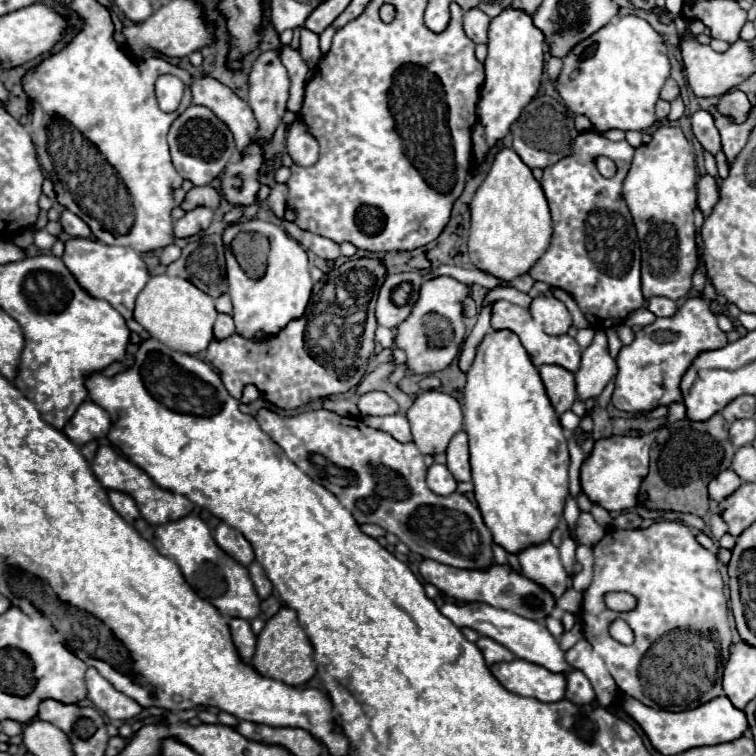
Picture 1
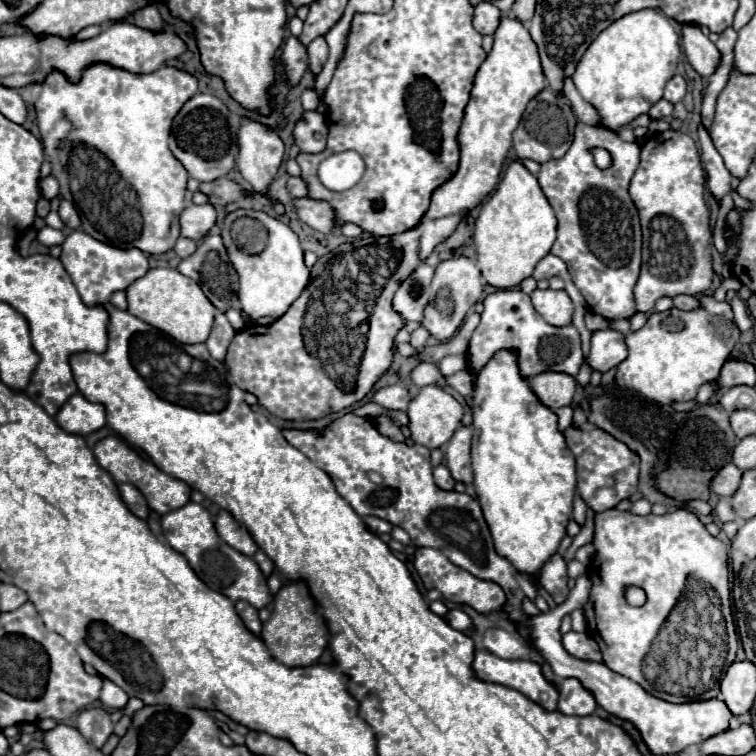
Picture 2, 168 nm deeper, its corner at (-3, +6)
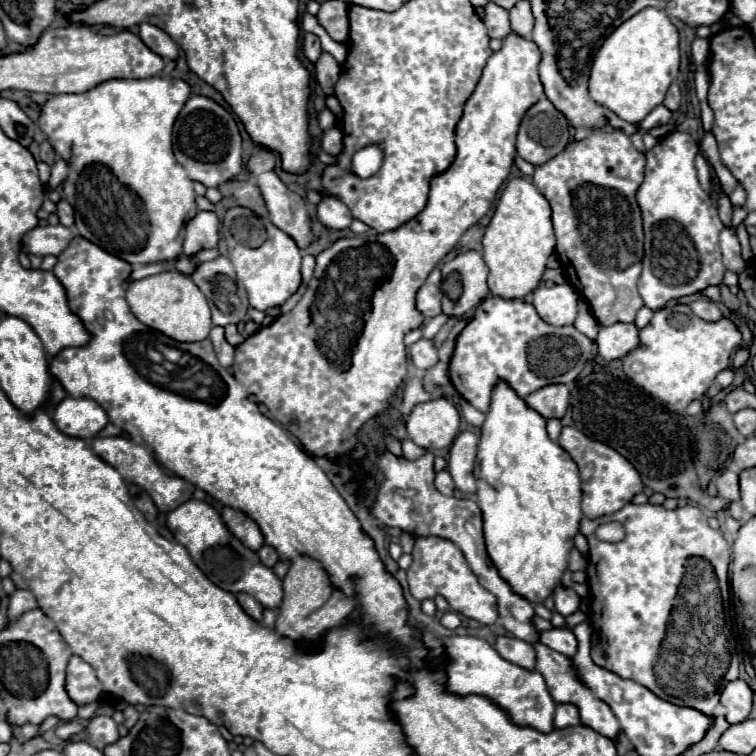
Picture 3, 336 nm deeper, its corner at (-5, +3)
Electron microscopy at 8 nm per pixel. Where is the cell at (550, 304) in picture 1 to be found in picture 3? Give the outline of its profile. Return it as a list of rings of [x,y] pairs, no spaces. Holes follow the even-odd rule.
[[[556,284],[552,288],[540,286],[534,290],[532,304],[548,324],[568,326],[576,320],[578,292],[570,284]]]

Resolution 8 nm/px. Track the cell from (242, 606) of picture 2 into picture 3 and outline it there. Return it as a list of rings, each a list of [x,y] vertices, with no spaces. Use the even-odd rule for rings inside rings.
[[[238,592],[236,598],[238,598],[240,606],[244,608],[244,612],[246,612],[248,616],[252,616],[256,622],[262,620],[262,610],[264,610],[264,606],[262,606],[254,596],[250,596],[250,594],[246,594],[246,592]]]

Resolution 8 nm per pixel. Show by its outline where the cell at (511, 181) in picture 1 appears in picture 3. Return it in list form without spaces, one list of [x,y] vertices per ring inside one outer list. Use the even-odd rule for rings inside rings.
[[[514,178],[506,184],[494,216],[484,232],[482,244],[482,256],[490,270],[488,288],[492,294],[514,300],[524,298],[538,288],[546,270],[546,262],[554,252],[556,240],[550,220],[550,204],[532,182],[524,178]]]

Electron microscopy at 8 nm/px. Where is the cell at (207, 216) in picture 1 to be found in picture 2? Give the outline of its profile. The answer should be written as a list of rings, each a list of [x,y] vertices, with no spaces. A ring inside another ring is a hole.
[[[210,203],[190,205],[180,215],[182,237],[194,239],[194,241],[204,239],[206,233],[214,227],[214,223],[216,223],[216,209]]]

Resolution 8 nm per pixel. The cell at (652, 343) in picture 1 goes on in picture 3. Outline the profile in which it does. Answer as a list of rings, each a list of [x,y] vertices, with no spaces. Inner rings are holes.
[[[668,304],[654,312],[650,324],[640,330],[640,346],[628,352],[622,362],[630,380],[672,410],[684,412],[694,398],[706,394],[716,374],[730,366],[730,358],[740,344],[742,336],[728,318],[706,322],[688,304]]]

